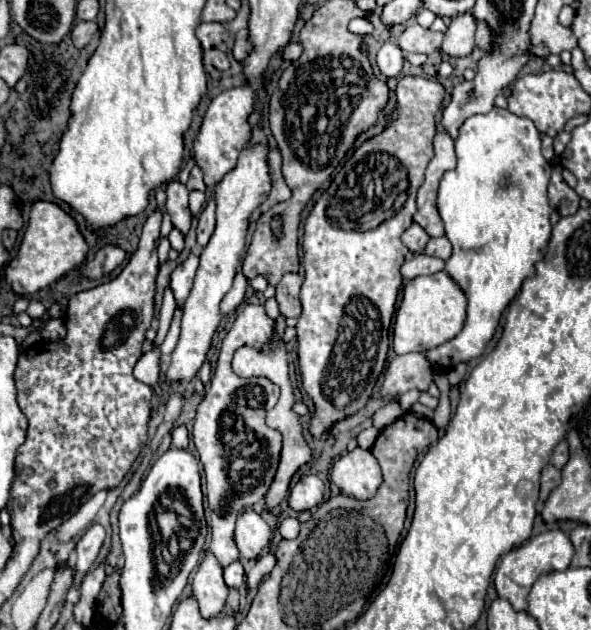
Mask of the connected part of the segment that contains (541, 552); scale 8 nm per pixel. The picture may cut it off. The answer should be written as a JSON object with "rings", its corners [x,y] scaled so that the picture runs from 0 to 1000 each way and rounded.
{"rings":[[[937,838],[937,841],[924,841],[924,844],[900,851],[883,870],[866,873],[843,889],[839,911],[836,911],[836,930],[839,930],[843,946],[856,949],[866,959],[866,965],[876,971],[890,968],[890,946],[900,937],[904,924],[920,911],[958,905],[964,898],[968,883],[971,883],[971,867],[951,841]]]}

